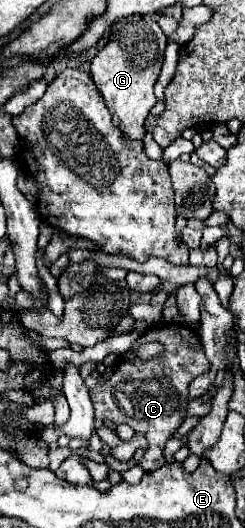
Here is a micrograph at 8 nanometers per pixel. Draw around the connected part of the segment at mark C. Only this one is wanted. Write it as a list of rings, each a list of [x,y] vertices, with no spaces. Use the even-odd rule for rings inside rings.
[[[167,322],[165,326],[157,328],[157,330],[151,330],[149,334],[145,336],[151,336],[151,342],[159,342],[163,344],[163,354],[157,356],[157,358],[151,358],[151,360],[139,360],[139,358],[119,358],[117,364],[115,364],[115,370],[113,370],[113,378],[109,382],[105,382],[103,386],[95,386],[91,388],[91,402],[95,406],[95,416],[97,418],[109,418],[113,420],[115,424],[129,424],[133,430],[141,432],[143,436],[147,436],[147,442],[149,442],[149,448],[147,448],[147,454],[143,456],[138,465],[143,466],[145,471],[154,471],[157,468],[161,468],[165,464],[165,458],[163,458],[163,448],[165,448],[165,442],[171,438],[171,434],[179,428],[179,424],[183,422],[185,418],[185,412],[187,412],[187,394],[189,394],[189,382],[205,372],[209,372],[209,360],[205,358],[205,352],[203,352],[203,346],[199,342],[199,334],[195,330],[191,330],[189,326],[185,324],[179,324],[179,322]]]

